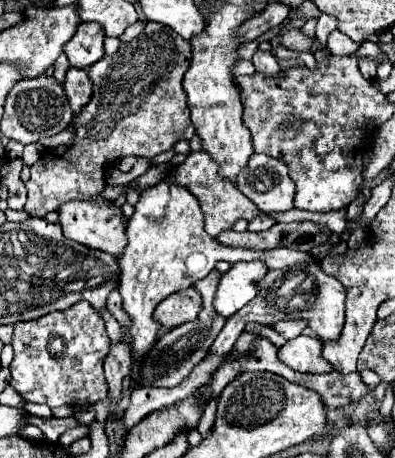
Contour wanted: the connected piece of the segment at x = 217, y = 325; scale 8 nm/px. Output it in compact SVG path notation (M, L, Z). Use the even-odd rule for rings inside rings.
M212 270L206 278L202 278L202 282L196 282L194 284L194 288L200 290L200 296L204 300L204 306L202 306L198 318L194 322L186 322L182 326L172 328L168 334L164 334L154 344L154 348L150 350L150 354L144 360L142 378L140 378L138 386L164 386L164 388L178 386L194 370L194 366L204 360L204 356L208 354L208 348L212 346L212 342L216 340L218 332L222 330L222 326L226 322L212 308L212 300L214 300L214 290L218 286L218 278L220 278L220 272L218 270Z

